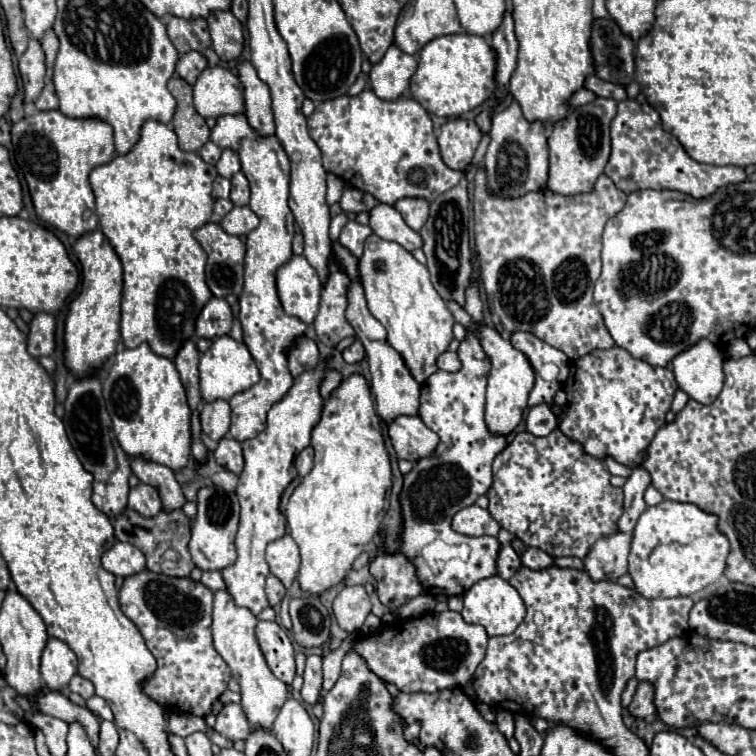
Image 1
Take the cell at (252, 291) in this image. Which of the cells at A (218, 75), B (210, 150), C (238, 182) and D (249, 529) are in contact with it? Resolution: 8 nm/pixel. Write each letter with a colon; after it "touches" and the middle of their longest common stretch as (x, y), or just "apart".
A: touches (229, 113)
B: touches (216, 144)
C: touches (248, 185)
D: touches (268, 411)

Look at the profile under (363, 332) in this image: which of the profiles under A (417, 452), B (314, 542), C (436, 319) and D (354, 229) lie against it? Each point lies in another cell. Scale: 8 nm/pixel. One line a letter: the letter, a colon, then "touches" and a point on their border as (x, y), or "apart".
A: touches (401, 415)
B: touches (373, 401)
C: touches (384, 327)
D: touches (344, 245)

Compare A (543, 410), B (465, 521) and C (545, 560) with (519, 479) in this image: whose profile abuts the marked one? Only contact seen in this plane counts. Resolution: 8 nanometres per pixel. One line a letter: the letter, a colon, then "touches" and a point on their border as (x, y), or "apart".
A: touches (543, 435)
B: touches (493, 518)
C: touches (542, 551)

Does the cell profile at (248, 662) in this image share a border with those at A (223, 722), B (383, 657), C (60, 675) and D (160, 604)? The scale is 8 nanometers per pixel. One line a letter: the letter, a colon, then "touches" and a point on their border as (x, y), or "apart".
A: touches (245, 715)
B: apart
C: apart
D: touches (213, 641)

